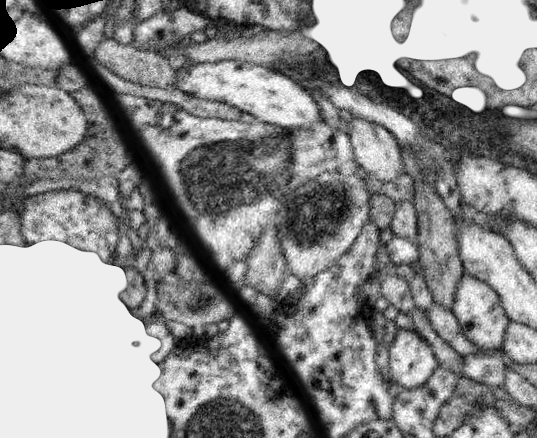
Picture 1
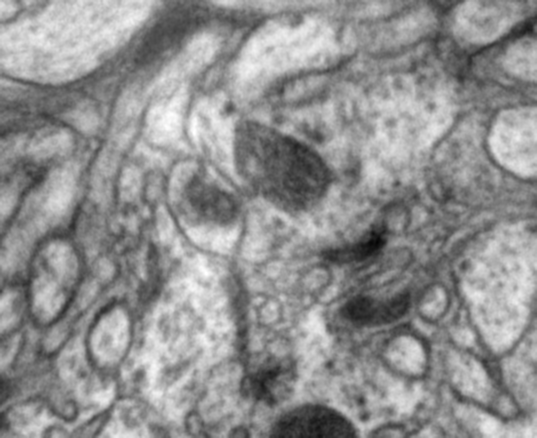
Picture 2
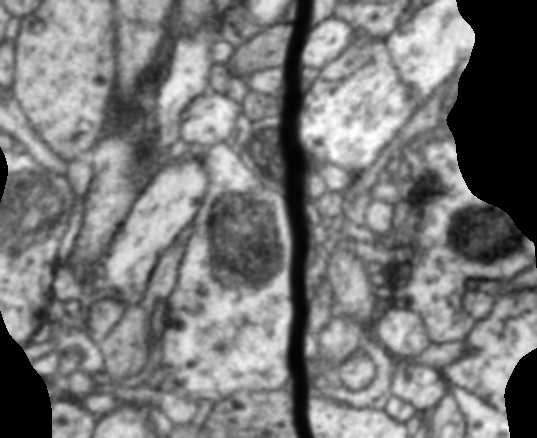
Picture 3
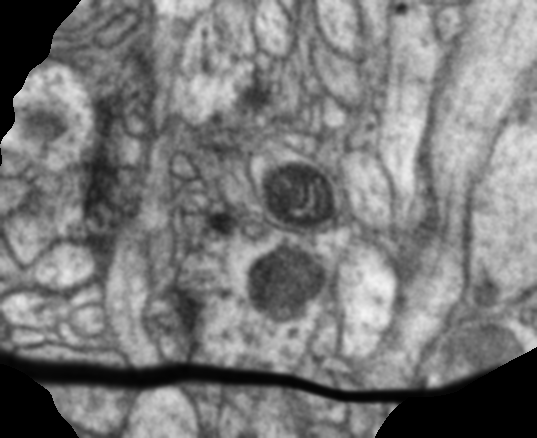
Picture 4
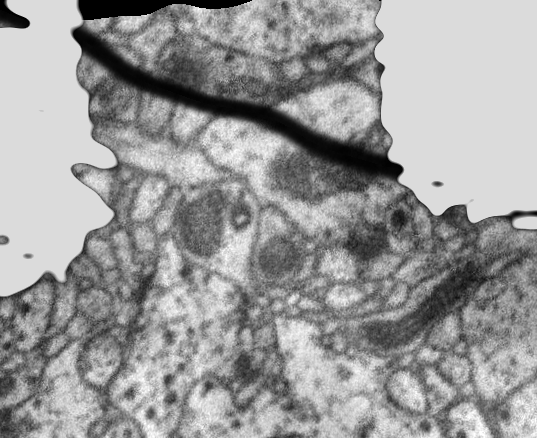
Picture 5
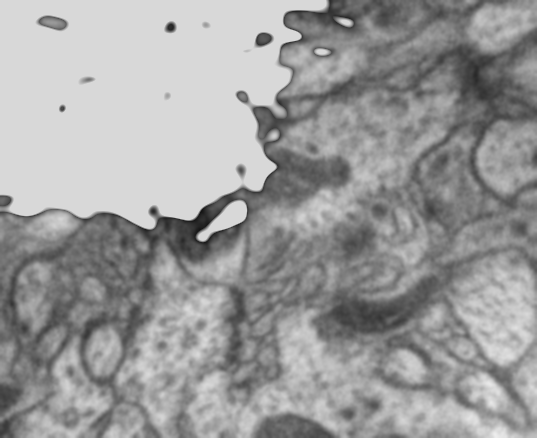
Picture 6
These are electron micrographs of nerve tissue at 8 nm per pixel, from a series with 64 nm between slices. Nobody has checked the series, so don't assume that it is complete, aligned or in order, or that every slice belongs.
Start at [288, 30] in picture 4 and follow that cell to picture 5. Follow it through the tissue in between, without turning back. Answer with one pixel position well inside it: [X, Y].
[102, 358]

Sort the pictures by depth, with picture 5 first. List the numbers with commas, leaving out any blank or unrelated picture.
5, 6, 2, 1, 3, 4

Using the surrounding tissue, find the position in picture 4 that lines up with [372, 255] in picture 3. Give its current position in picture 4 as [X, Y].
[130, 192]

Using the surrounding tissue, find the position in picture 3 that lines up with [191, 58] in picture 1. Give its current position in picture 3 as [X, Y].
[95, 311]

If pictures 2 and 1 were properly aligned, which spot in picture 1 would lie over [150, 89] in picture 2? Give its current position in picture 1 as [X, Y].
[389, 115]

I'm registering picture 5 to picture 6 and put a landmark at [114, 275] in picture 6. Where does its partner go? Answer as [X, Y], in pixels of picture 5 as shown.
[119, 282]

